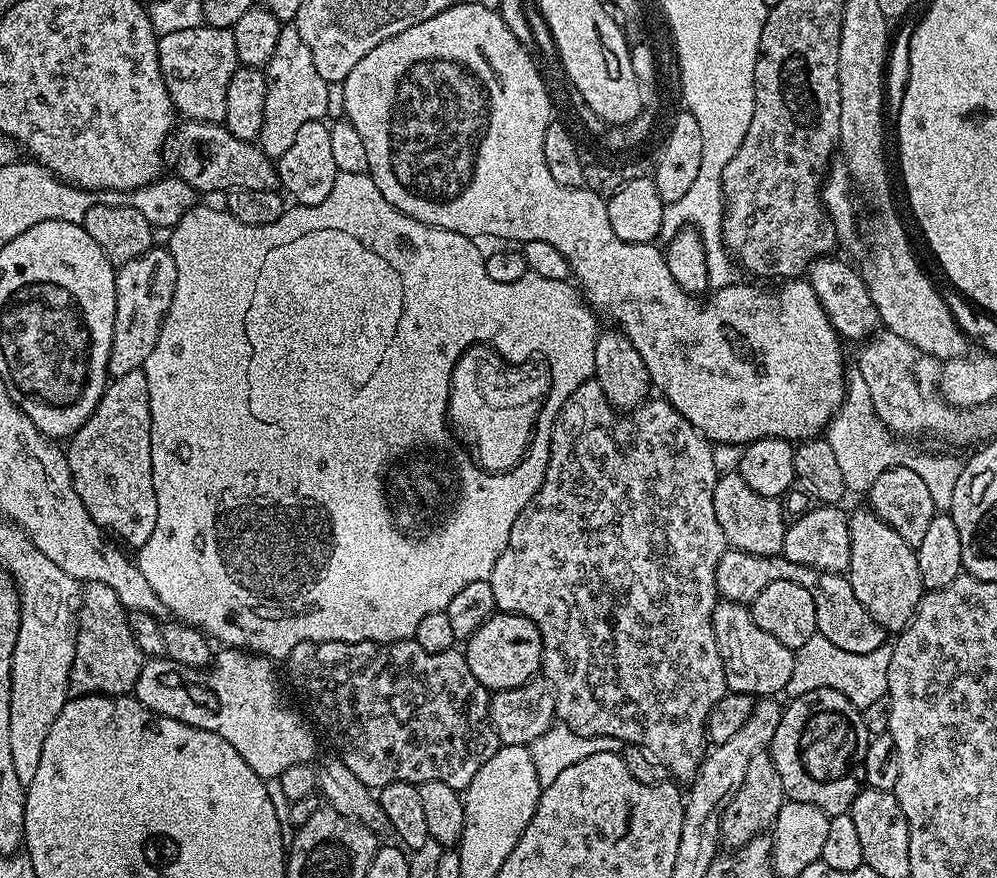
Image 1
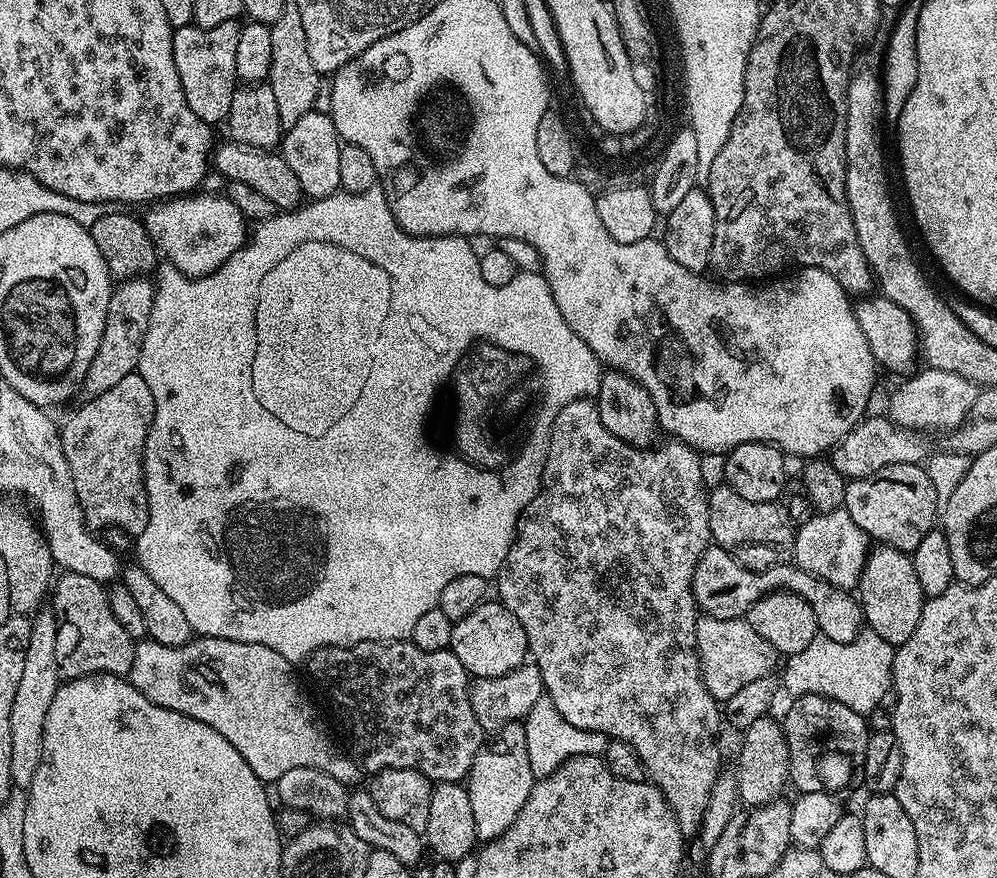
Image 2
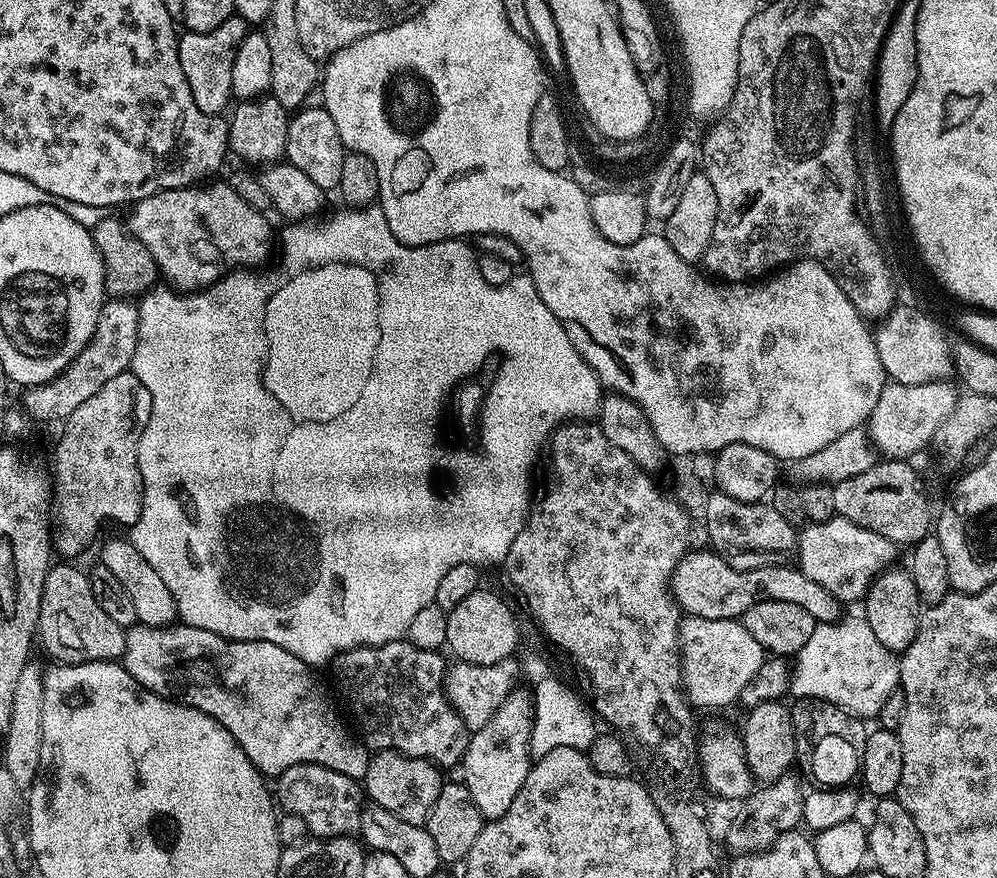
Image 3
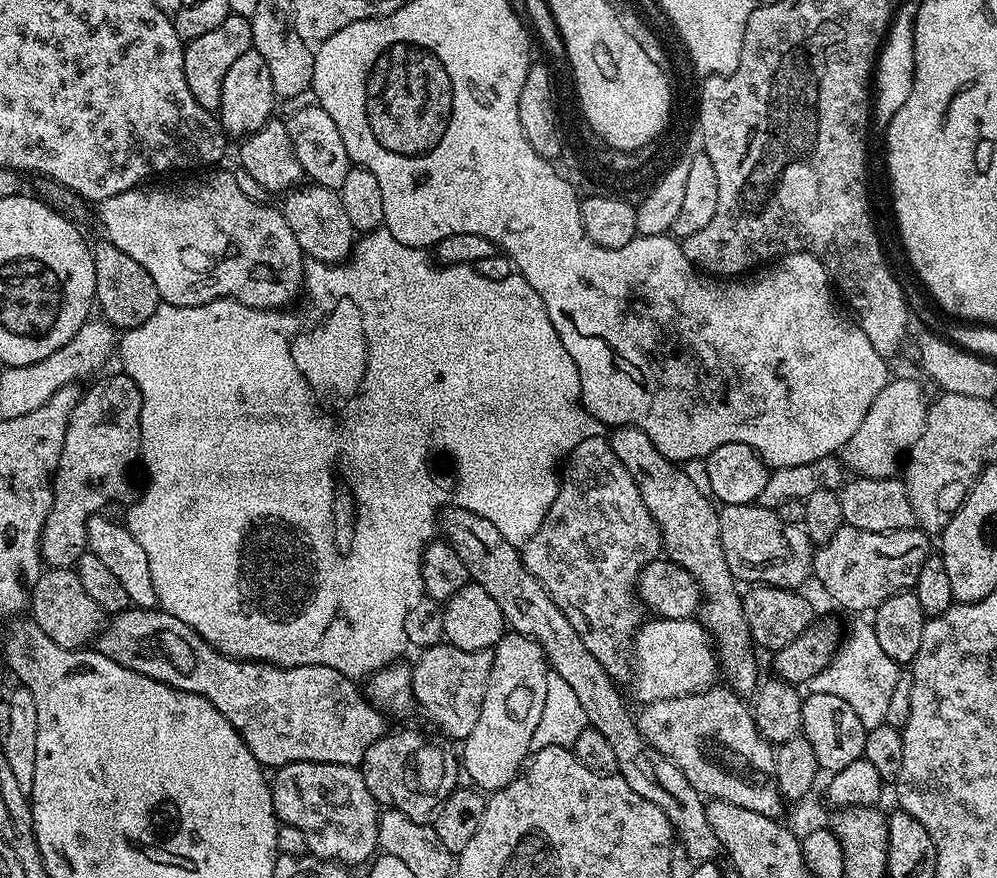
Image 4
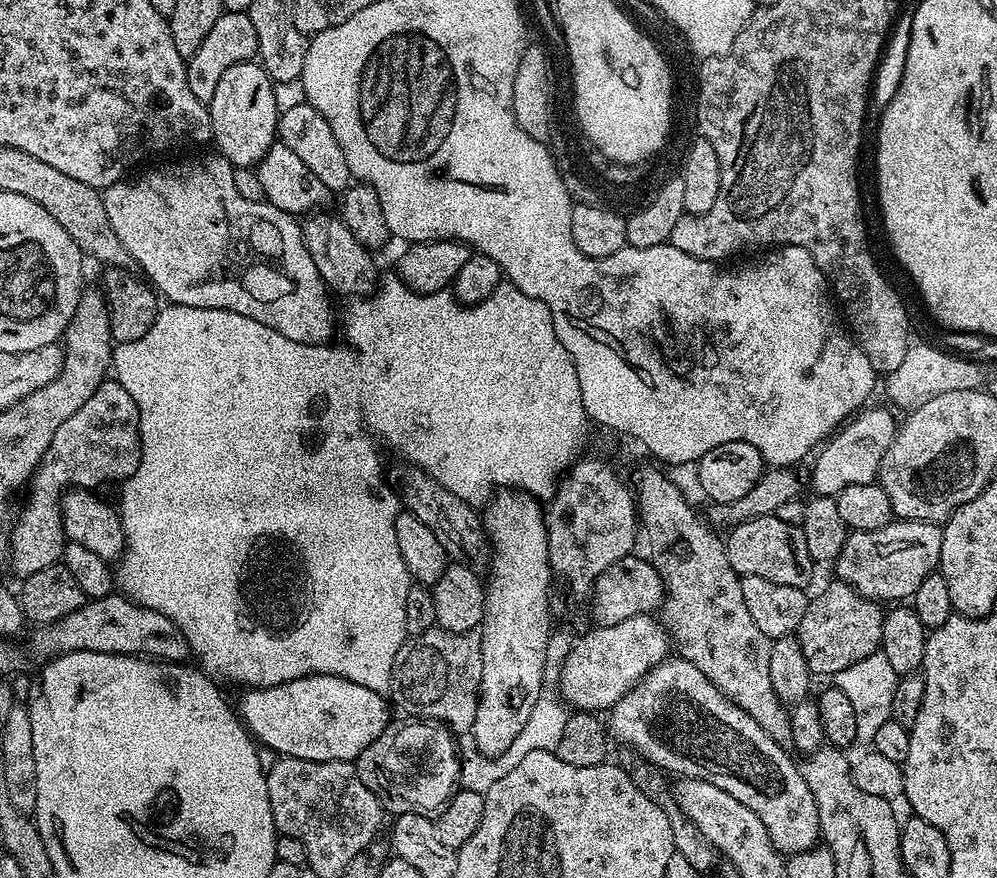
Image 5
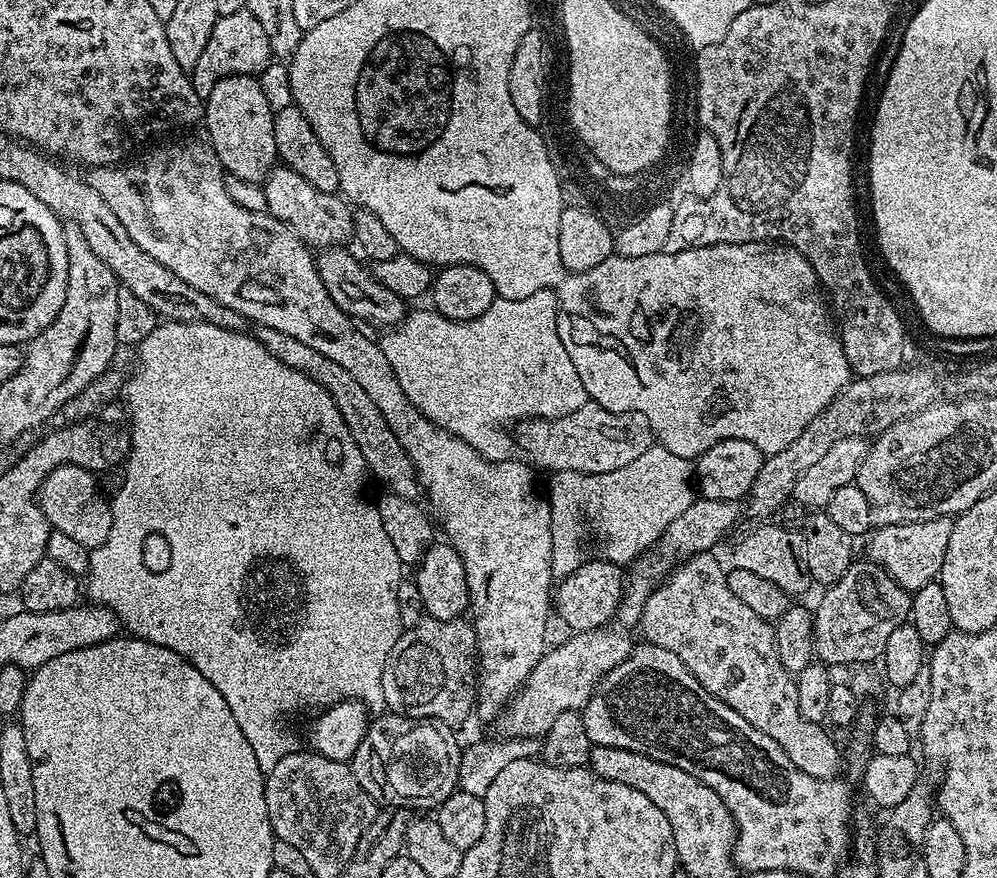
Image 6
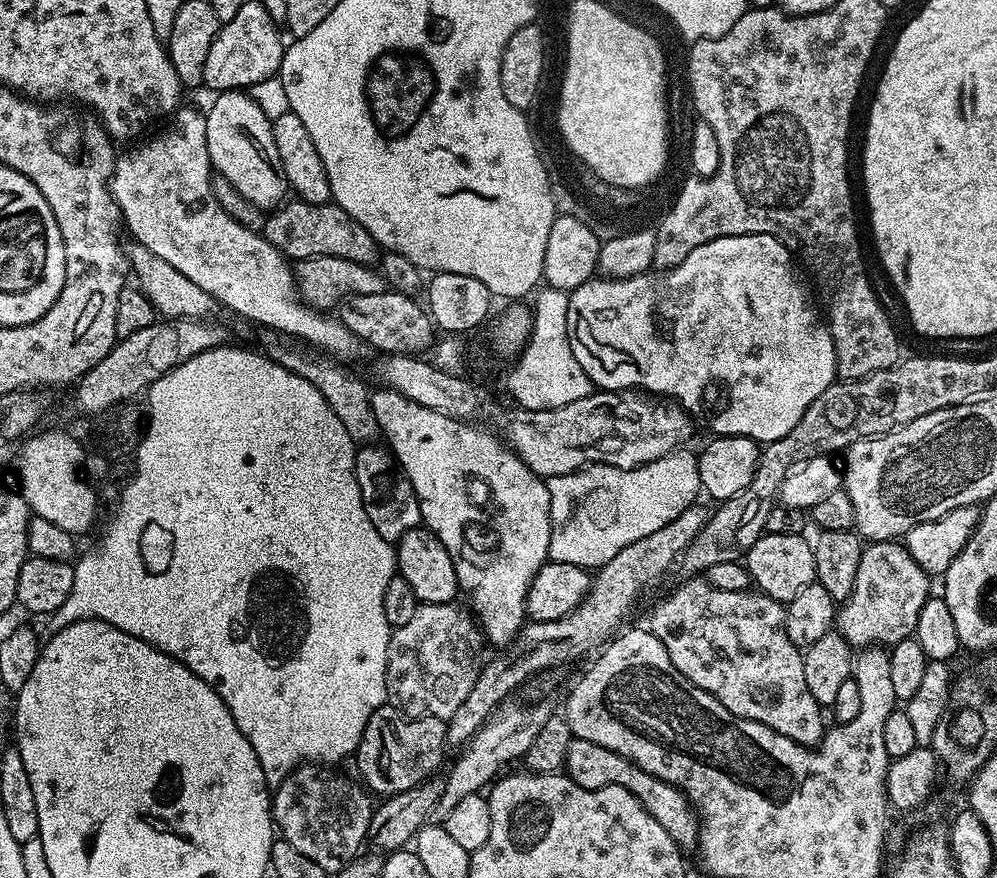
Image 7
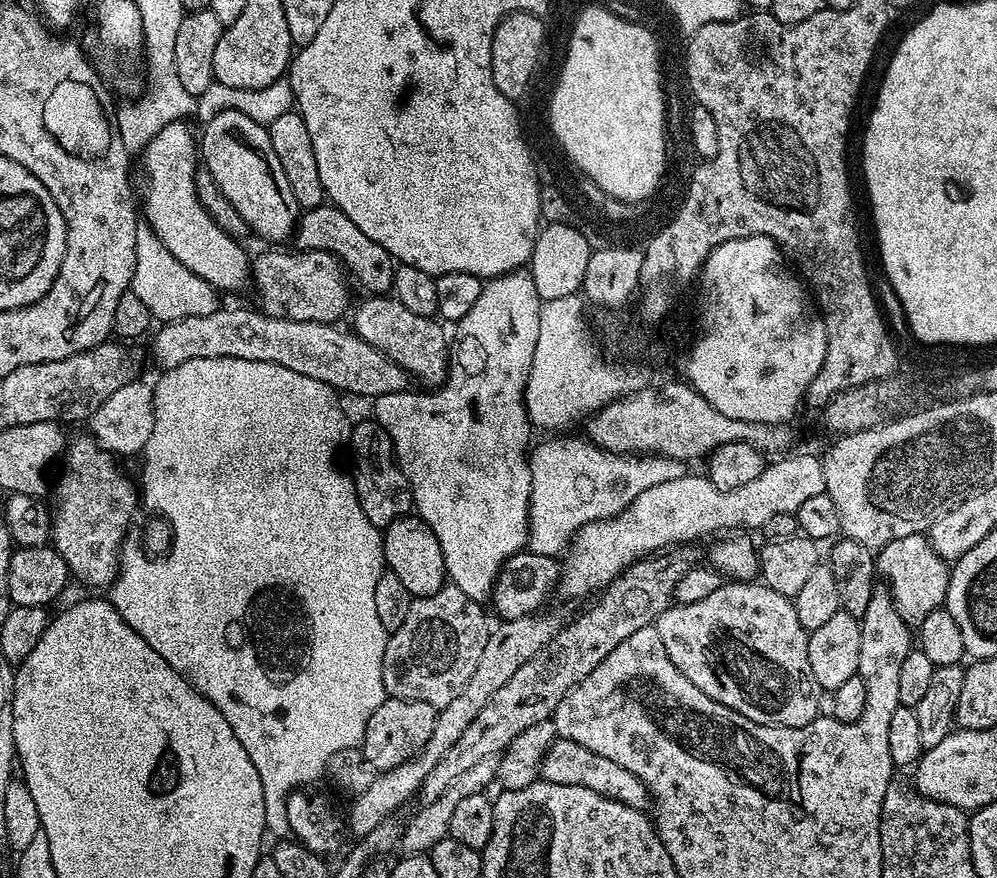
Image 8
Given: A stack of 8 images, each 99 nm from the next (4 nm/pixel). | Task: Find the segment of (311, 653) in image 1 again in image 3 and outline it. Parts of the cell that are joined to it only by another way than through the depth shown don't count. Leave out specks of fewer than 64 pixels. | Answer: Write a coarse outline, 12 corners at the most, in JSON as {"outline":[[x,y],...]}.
{"outline":[[405,638],[331,665],[369,749],[463,761],[439,651]]}

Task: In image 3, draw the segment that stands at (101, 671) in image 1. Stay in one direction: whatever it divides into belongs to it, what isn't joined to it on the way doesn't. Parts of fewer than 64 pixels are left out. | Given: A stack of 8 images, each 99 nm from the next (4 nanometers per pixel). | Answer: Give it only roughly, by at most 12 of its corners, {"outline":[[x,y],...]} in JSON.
{"outline":[[49,567],[38,640],[56,662],[124,655],[125,629],[102,611],[88,572]]}

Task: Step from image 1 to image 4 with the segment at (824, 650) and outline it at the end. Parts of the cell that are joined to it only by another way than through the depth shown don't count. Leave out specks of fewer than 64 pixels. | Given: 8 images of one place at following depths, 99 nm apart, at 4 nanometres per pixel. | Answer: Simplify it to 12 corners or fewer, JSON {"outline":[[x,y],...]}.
{"outline":[[854,623],[813,692],[849,703],[865,731],[884,723],[900,666],[871,623]]}

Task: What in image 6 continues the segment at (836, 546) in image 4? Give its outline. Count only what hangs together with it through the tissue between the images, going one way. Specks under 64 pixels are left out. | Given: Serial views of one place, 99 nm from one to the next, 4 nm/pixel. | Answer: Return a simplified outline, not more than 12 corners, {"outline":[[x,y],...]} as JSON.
{"outline":[[953,517],[885,524],[867,559],[909,594],[933,583]]}

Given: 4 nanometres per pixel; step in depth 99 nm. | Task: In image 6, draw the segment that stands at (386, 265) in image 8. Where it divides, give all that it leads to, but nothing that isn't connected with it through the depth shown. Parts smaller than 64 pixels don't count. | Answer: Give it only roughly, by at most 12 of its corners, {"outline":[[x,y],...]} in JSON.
{"outline":[[273,167],[269,214],[309,248],[351,241],[353,209]]}

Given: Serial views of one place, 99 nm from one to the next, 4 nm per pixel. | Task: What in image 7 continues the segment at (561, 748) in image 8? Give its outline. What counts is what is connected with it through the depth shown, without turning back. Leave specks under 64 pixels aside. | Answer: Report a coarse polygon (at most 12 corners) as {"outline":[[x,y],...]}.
{"outline":[[573,739],[563,771],[578,786],[622,786],[674,838],[695,849],[692,801],[642,766]]}

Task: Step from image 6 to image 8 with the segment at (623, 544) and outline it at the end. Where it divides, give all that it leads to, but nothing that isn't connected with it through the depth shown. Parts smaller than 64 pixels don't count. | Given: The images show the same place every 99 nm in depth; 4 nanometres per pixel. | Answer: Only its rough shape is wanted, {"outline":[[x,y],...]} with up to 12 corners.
{"outline":[[586,438],[529,451],[527,547],[561,555],[582,528],[687,475],[668,456]]}

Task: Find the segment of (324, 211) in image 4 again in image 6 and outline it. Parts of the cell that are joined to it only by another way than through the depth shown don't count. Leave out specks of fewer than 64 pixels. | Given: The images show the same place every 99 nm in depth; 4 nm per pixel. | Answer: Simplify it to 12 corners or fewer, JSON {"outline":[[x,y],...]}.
{"outline":[[347,247],[315,253],[322,286],[353,321],[395,326],[406,302]]}

